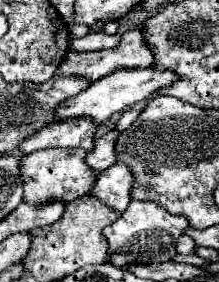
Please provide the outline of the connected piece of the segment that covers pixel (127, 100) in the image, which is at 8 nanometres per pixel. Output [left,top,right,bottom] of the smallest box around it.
[54,68,178,124]

